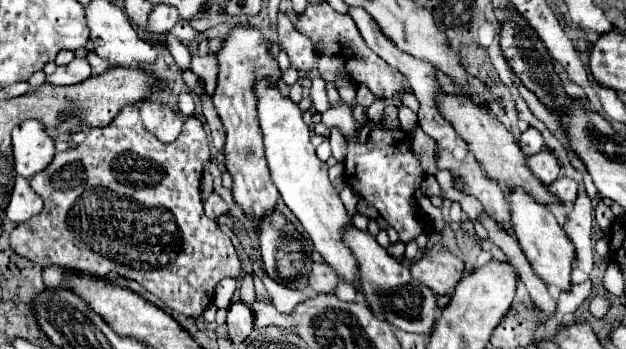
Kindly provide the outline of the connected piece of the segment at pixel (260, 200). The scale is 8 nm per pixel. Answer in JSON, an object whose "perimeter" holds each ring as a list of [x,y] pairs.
{"perimeter":[[[235,25],[225,35],[223,45],[217,51],[217,63],[219,63],[219,79],[213,95],[213,105],[227,135],[223,153],[225,153],[225,167],[233,177],[231,193],[235,203],[241,205],[247,217],[257,225],[257,221],[263,217],[265,211],[275,209],[279,191],[271,181],[269,167],[265,161],[263,135],[257,115],[257,95],[253,91],[255,91],[255,83],[261,79],[269,81],[271,85],[277,85],[277,81],[281,79],[281,69],[279,63],[269,53],[269,41],[261,35],[259,29],[251,25]]]}

